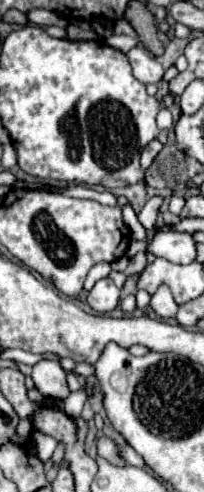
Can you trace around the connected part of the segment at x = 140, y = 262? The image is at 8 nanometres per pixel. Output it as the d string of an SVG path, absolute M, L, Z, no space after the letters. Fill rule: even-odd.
M136 253L134 257L130 257L130 263L128 263L128 267L126 267L126 275L140 275L142 271L144 271L144 267L146 267L146 263L148 263L148 259L146 259L146 253Z

